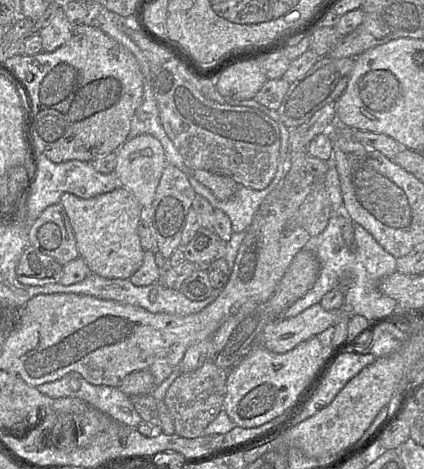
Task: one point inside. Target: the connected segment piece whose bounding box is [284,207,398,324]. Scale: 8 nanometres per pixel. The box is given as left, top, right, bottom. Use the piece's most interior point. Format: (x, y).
(370, 262)

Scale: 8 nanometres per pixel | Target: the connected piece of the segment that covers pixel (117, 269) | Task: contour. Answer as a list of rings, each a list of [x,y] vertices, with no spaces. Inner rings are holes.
[[[120,186],[89,199],[63,193],[59,203],[75,233],[79,256],[85,261],[91,274],[109,279],[130,279],[142,265],[144,255],[139,237],[143,207],[136,197]]]

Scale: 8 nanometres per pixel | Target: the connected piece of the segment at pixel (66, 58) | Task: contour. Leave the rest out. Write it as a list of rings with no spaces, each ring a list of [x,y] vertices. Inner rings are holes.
[[[86,24],[73,27],[70,39],[52,52],[41,52],[36,55],[17,55],[9,58],[5,63],[25,83],[31,99],[31,125],[30,136],[36,151],[45,155],[54,163],[70,160],[90,162],[111,152],[118,151],[125,143],[130,131],[132,117],[142,103],[144,92],[144,77],[135,56],[116,40],[105,34],[102,30]]]

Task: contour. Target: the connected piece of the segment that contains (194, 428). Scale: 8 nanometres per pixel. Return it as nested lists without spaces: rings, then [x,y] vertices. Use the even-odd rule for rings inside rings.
[[[210,360],[193,372],[182,373],[172,383],[163,401],[173,417],[177,435],[185,438],[200,437],[217,418],[223,409],[230,370],[220,368]]]

